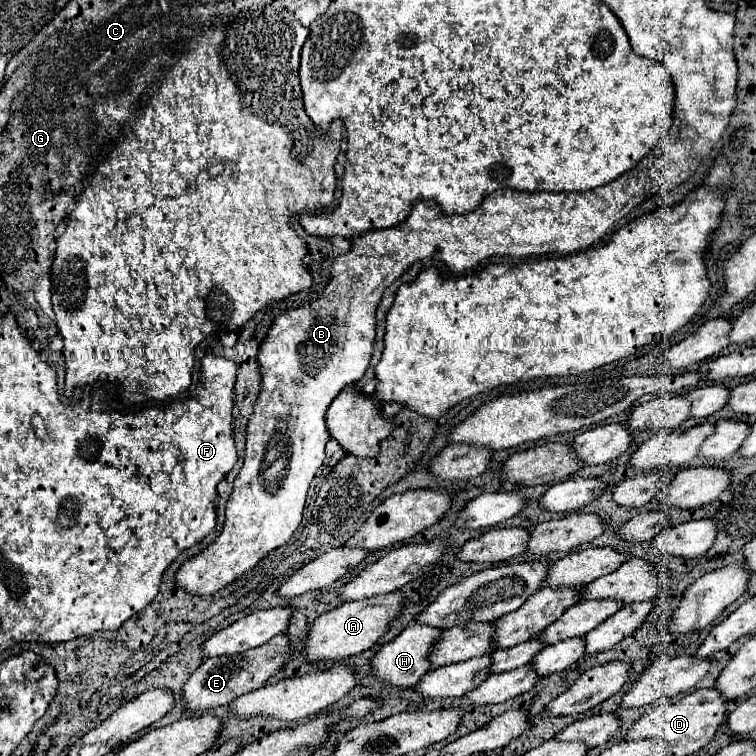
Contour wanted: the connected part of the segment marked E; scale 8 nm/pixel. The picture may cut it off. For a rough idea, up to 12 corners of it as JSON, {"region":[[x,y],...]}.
{"region":[[288,637],[206,659],[182,685],[184,711],[208,711],[266,685]]}

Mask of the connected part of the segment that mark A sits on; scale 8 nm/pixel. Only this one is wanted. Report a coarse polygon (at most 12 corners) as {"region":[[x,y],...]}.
{"region":[[400,593],[340,603],[308,627],[308,663],[344,661],[374,645]]}

